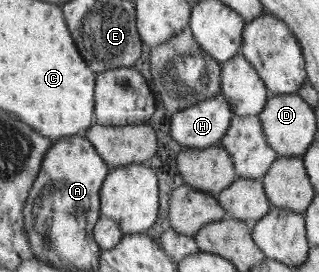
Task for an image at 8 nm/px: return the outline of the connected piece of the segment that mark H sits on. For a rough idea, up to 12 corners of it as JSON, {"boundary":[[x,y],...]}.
{"boundary":[[221,94],[170,115],[184,149],[221,144],[235,116]]}

